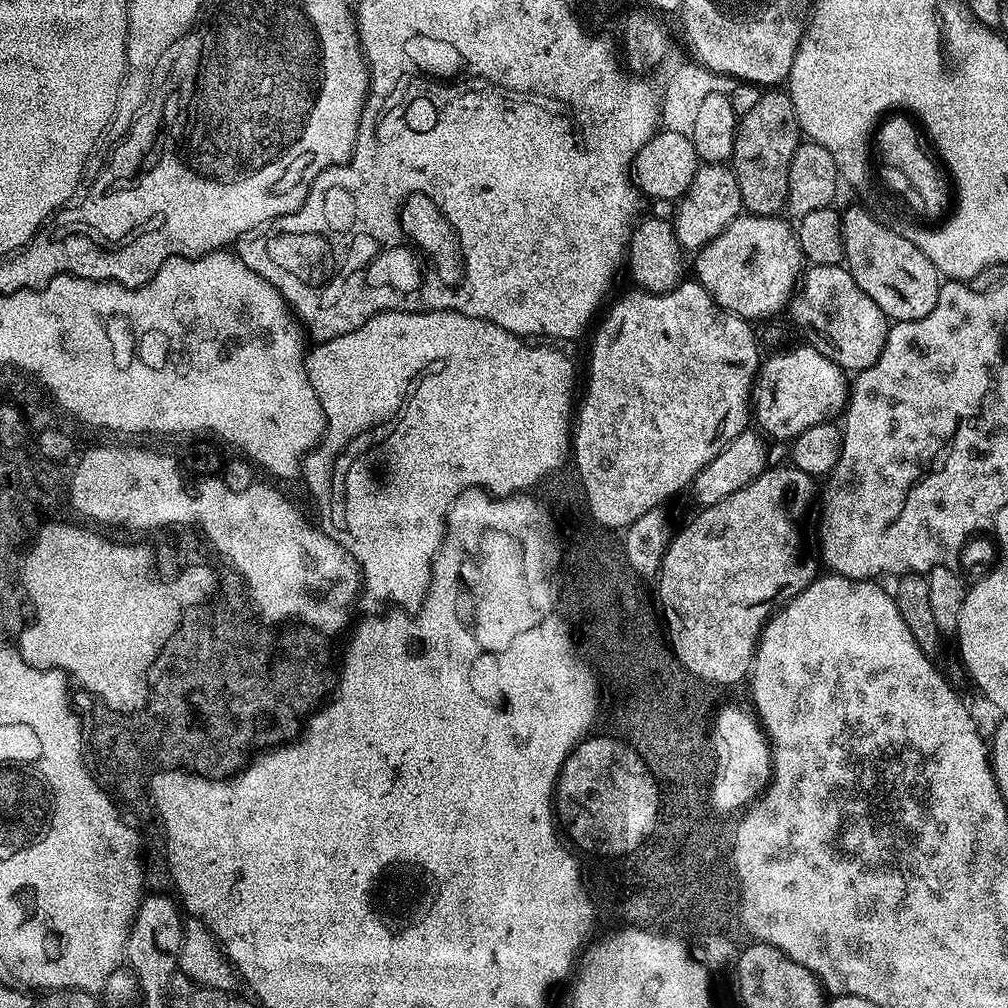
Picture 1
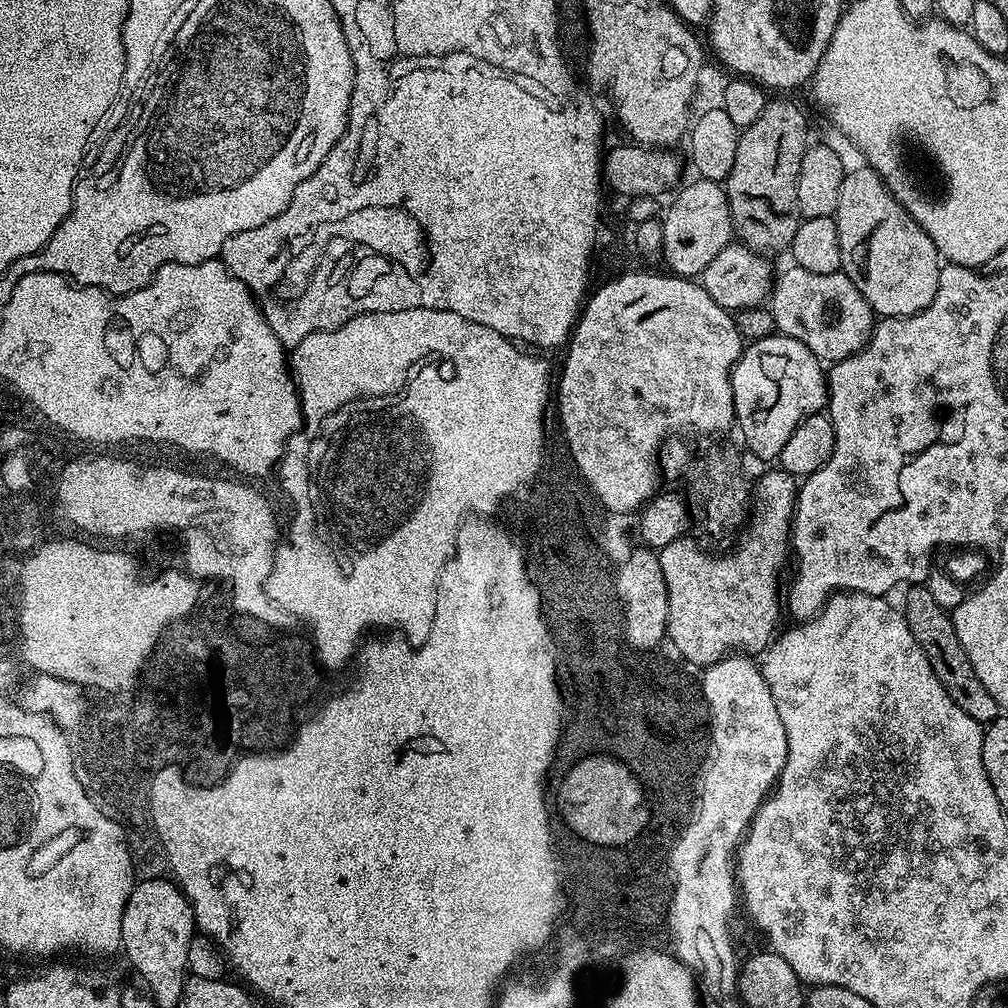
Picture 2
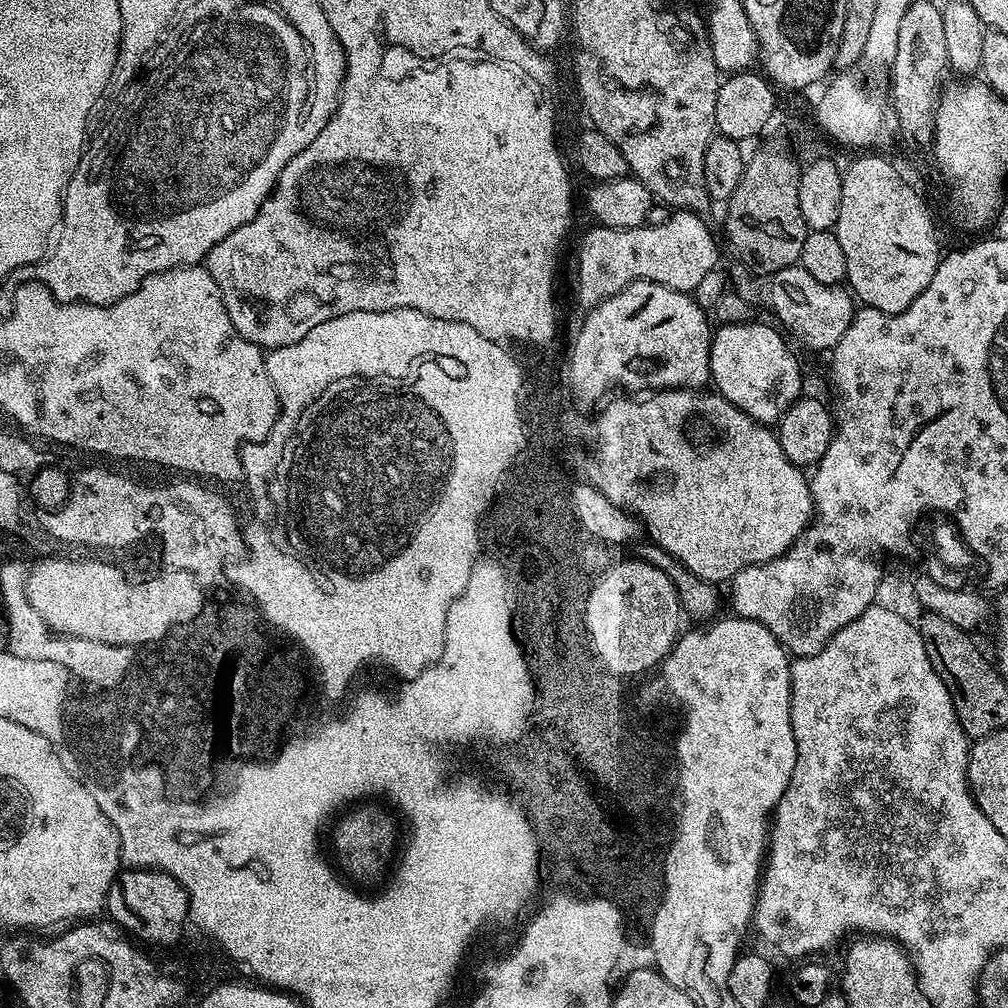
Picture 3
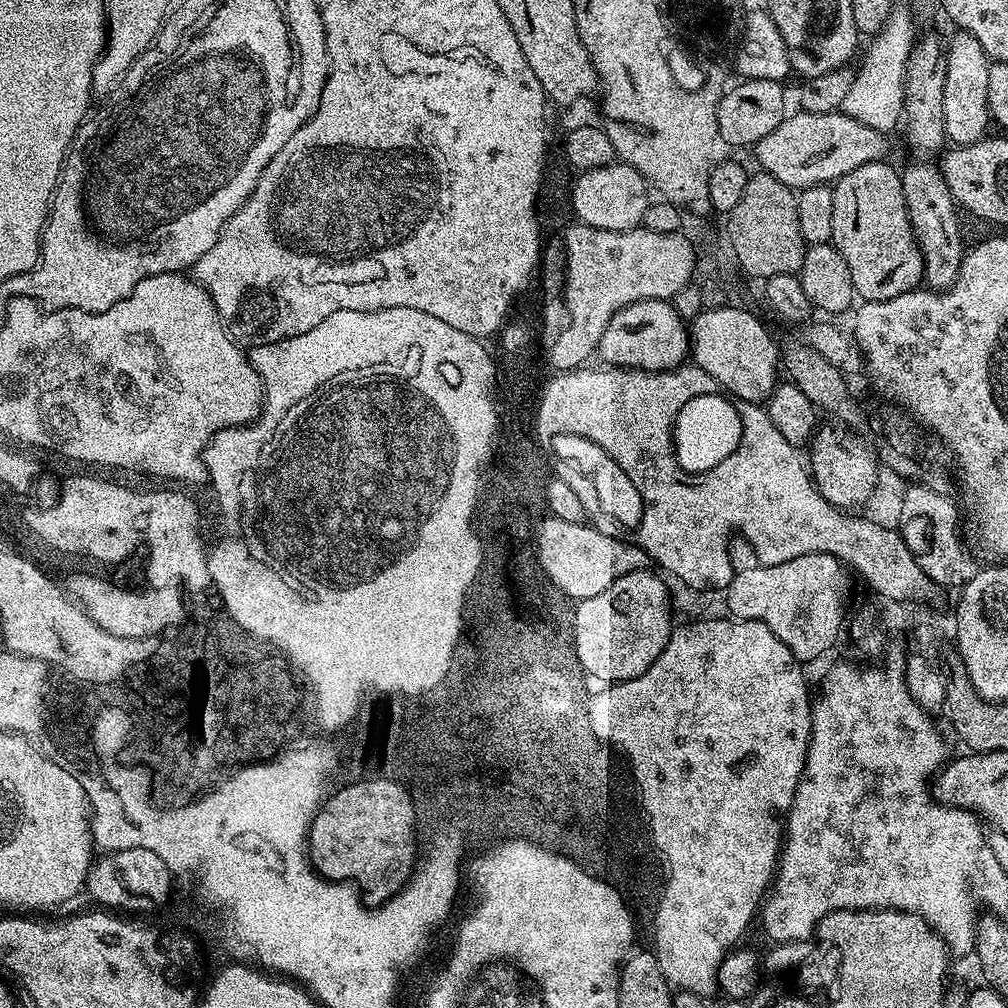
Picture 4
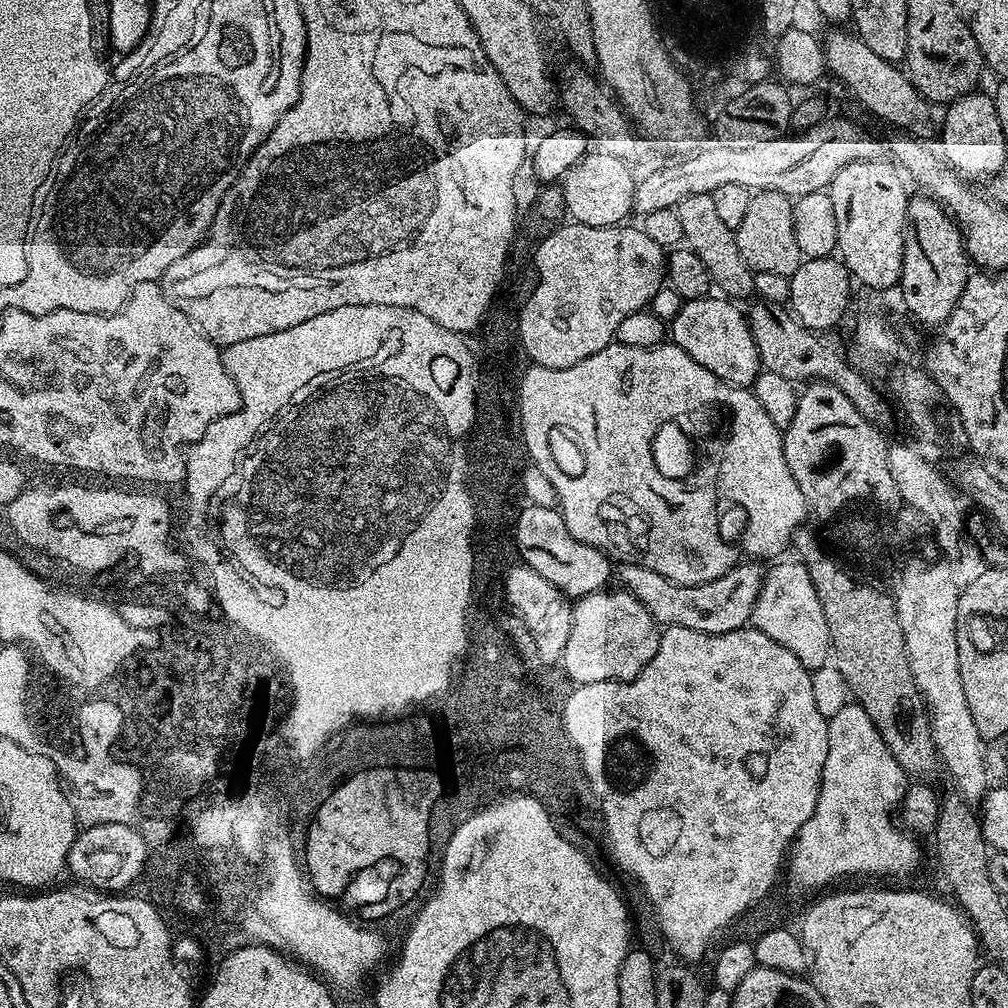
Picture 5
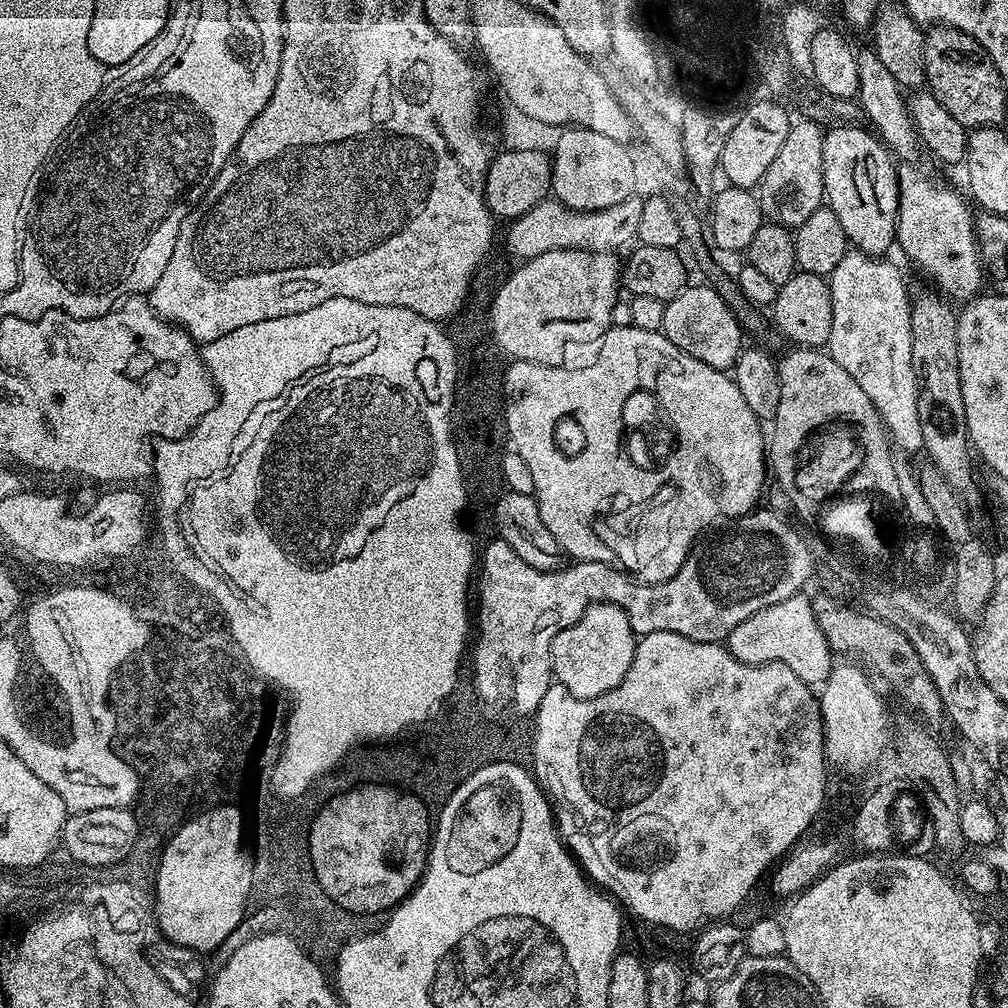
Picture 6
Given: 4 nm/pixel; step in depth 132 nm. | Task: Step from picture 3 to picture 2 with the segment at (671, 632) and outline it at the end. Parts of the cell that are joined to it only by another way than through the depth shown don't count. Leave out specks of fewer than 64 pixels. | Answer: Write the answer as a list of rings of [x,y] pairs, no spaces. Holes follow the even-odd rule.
[[[647,546],[633,547],[630,558],[614,577],[614,591],[622,605],[624,639],[633,649],[652,650],[668,631],[668,591],[659,555]]]

